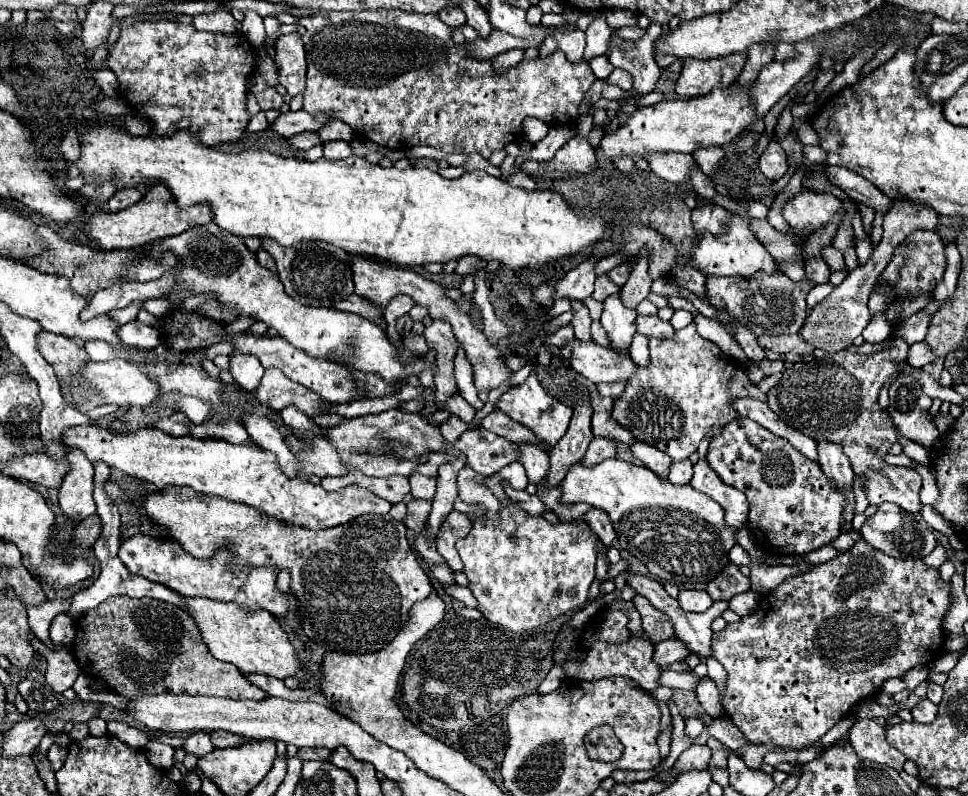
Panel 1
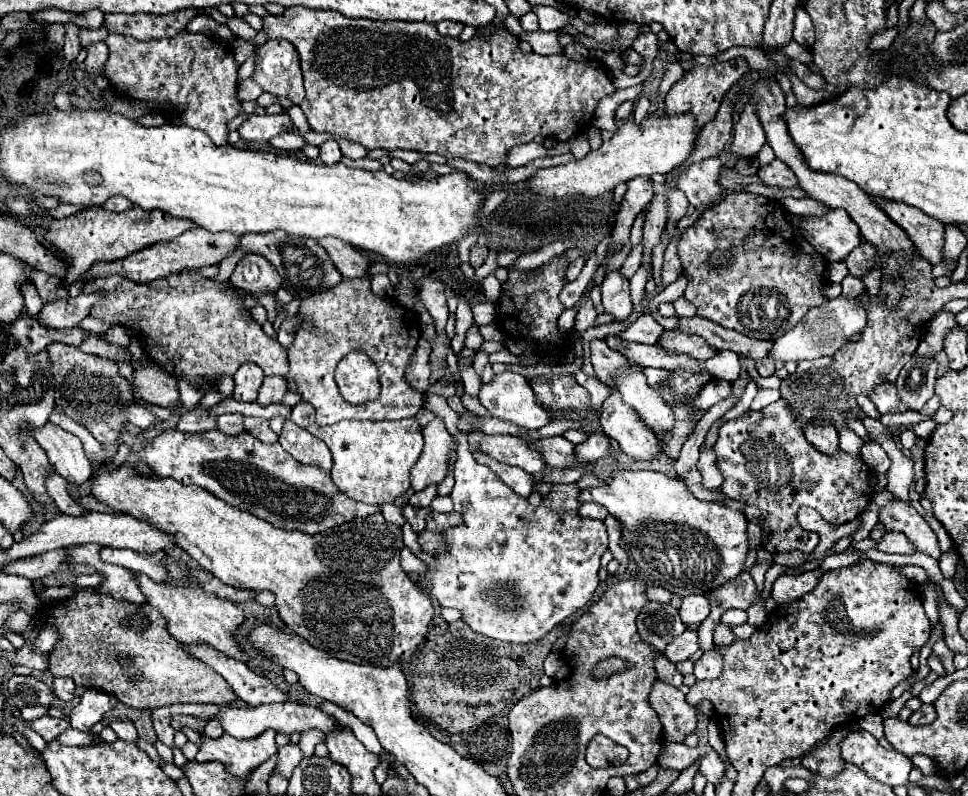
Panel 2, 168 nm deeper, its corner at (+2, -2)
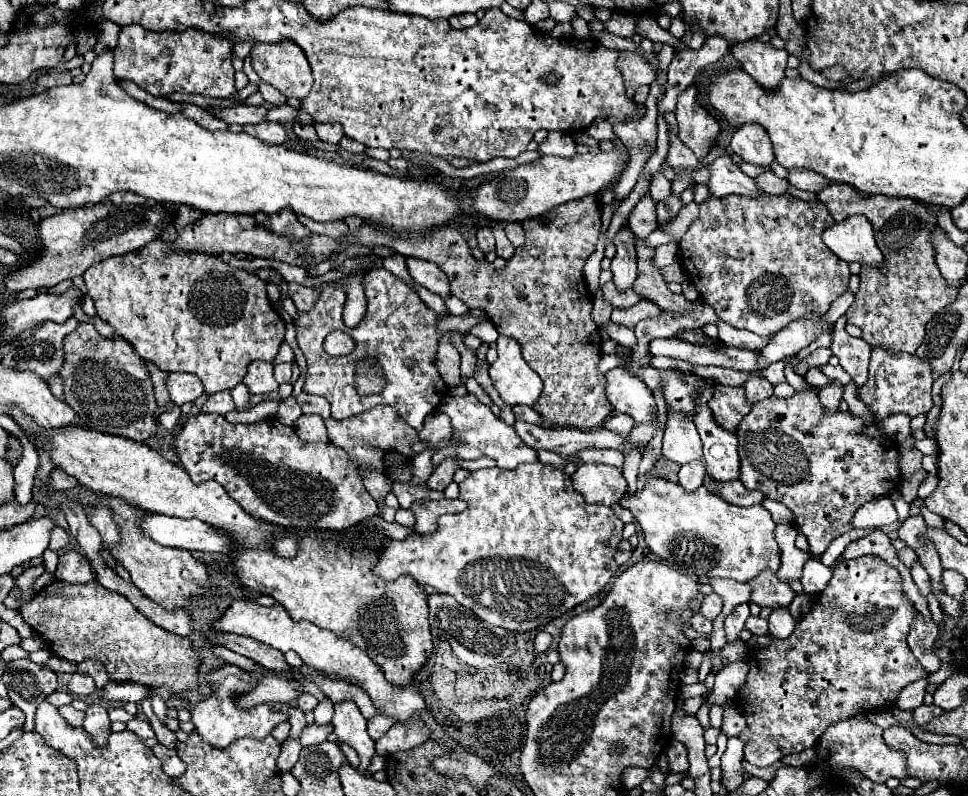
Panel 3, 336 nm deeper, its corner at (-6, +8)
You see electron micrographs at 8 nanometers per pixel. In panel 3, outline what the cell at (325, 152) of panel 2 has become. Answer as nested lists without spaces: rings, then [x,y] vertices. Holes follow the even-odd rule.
[[[314,123],[314,127],[316,127],[316,133],[318,133],[320,141],[338,143],[344,137],[342,127],[338,123]]]

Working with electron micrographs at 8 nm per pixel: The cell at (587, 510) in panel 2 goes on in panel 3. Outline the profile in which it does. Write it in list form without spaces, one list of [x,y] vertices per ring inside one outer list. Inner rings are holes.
[[[580,465],[572,475],[574,489],[582,493],[584,501],[612,505],[622,499],[627,491],[627,481],[622,471],[610,465]]]

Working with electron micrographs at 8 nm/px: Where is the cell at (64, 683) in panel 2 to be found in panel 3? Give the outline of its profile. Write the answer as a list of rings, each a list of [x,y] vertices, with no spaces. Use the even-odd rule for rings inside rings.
[[[74,673],[70,683],[68,683],[68,689],[70,693],[74,695],[90,695],[96,691],[96,683],[90,675],[80,675],[80,673]]]

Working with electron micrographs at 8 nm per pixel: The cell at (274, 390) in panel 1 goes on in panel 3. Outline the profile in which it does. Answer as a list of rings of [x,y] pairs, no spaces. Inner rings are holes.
[[[278,363],[274,365],[274,377],[278,383],[288,383],[292,375],[292,363]]]

